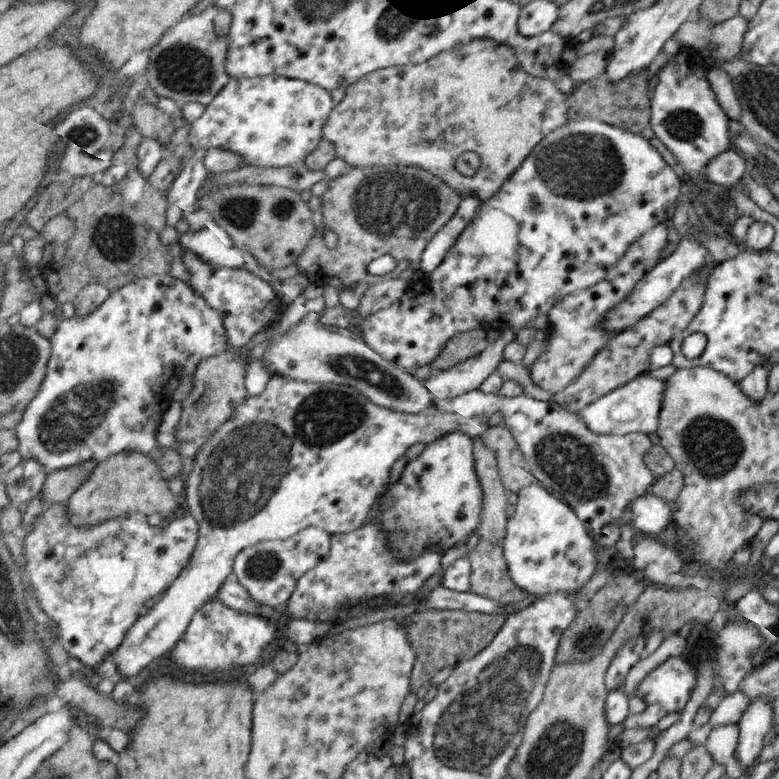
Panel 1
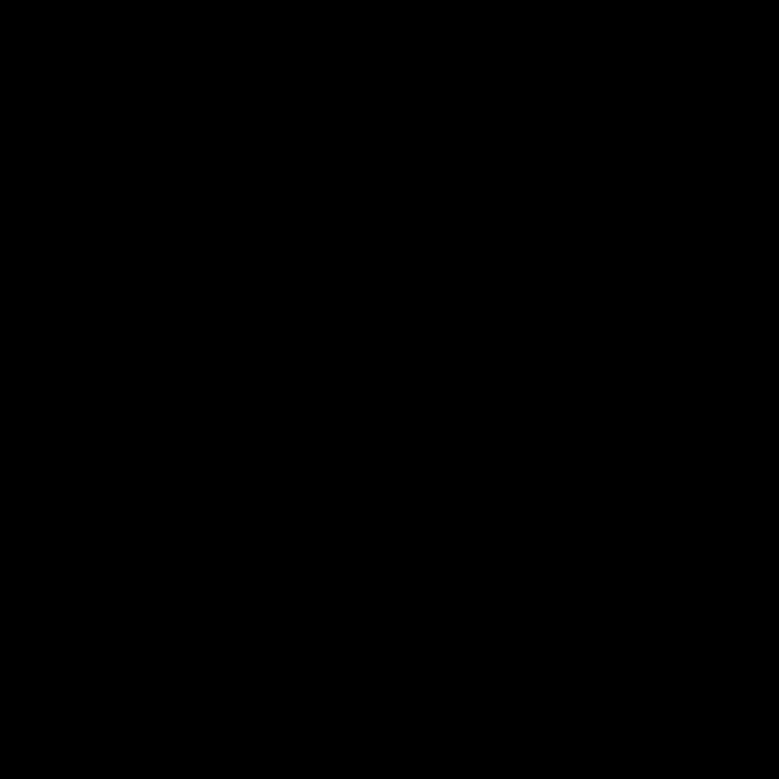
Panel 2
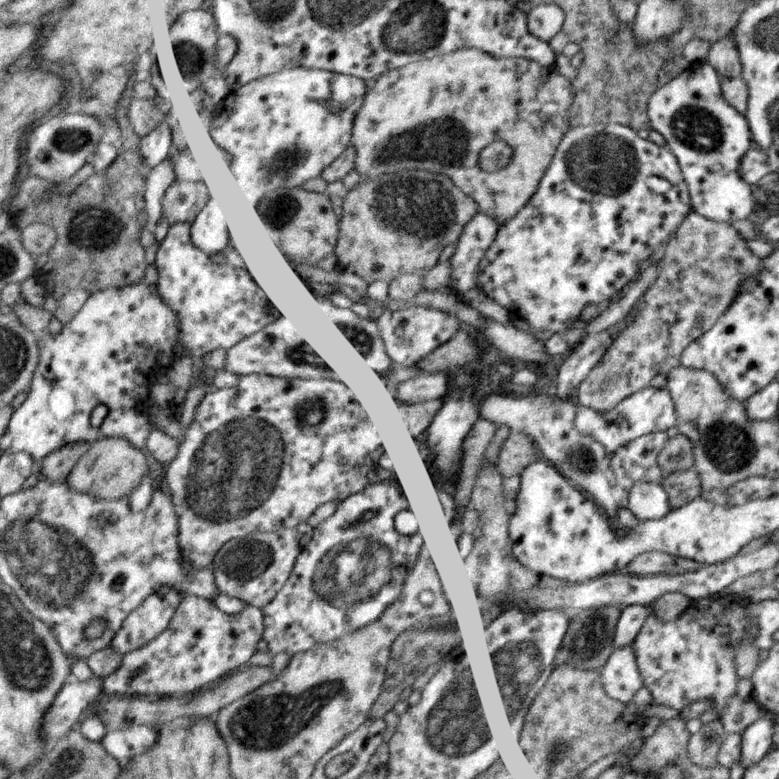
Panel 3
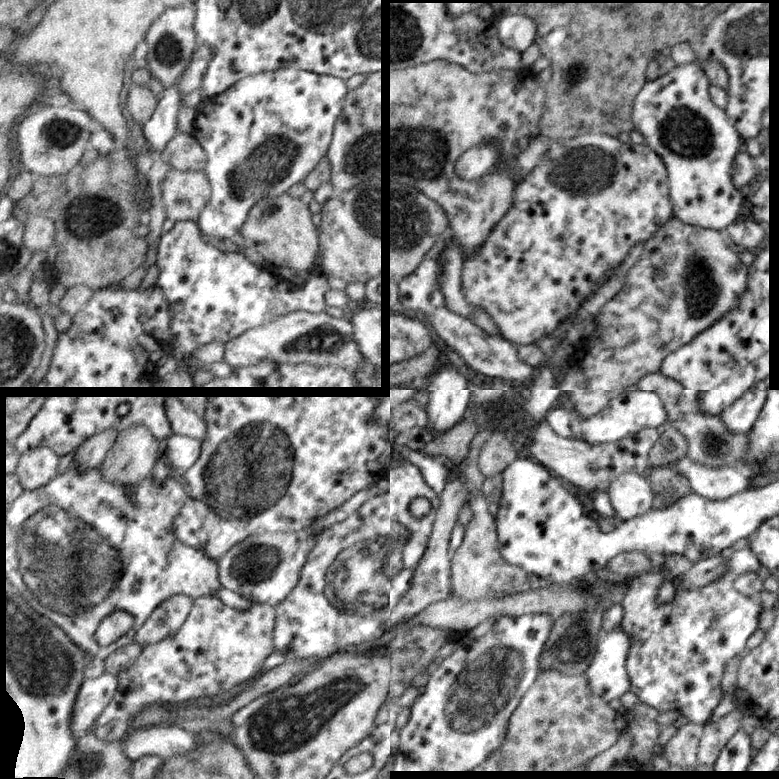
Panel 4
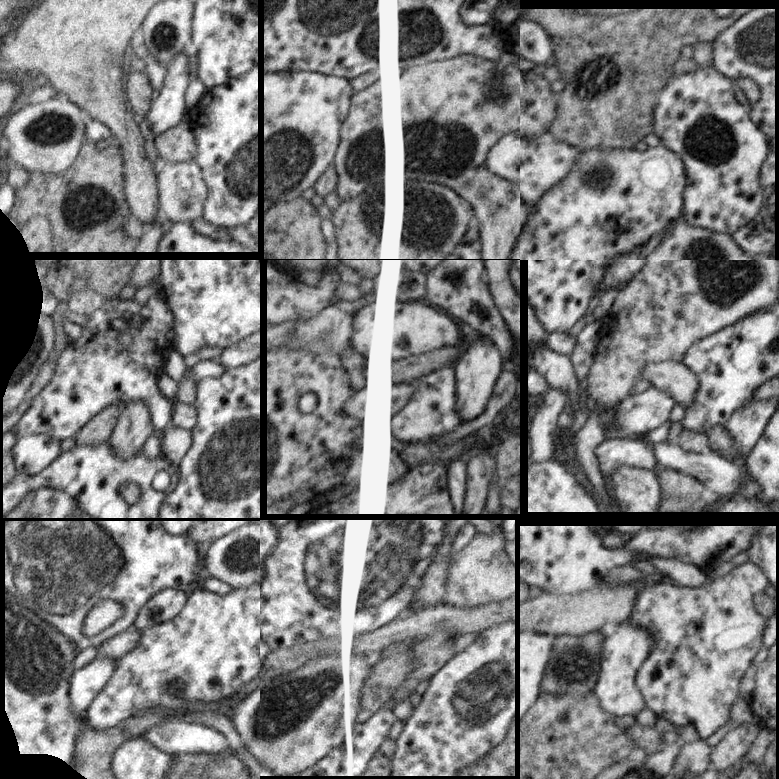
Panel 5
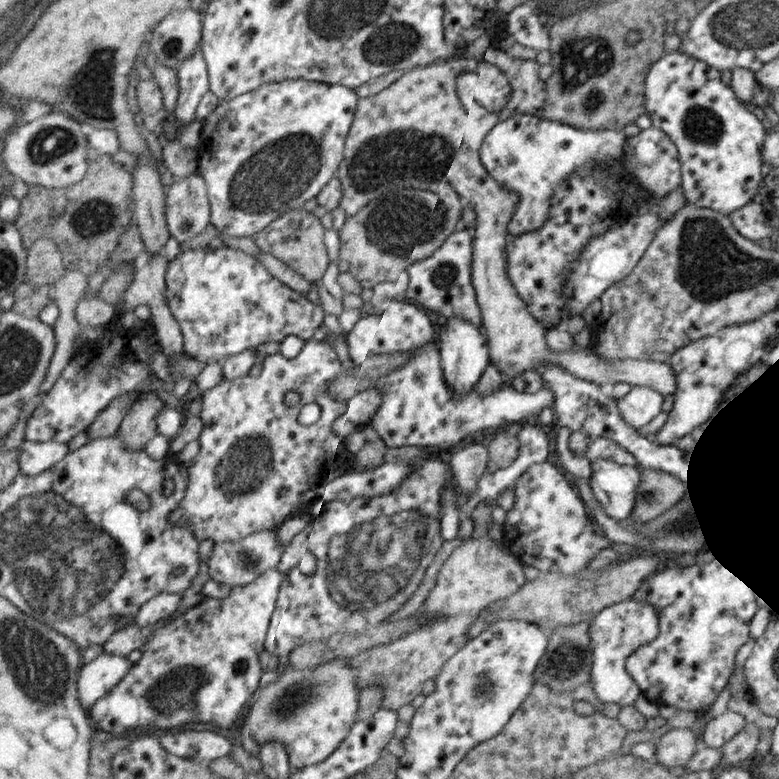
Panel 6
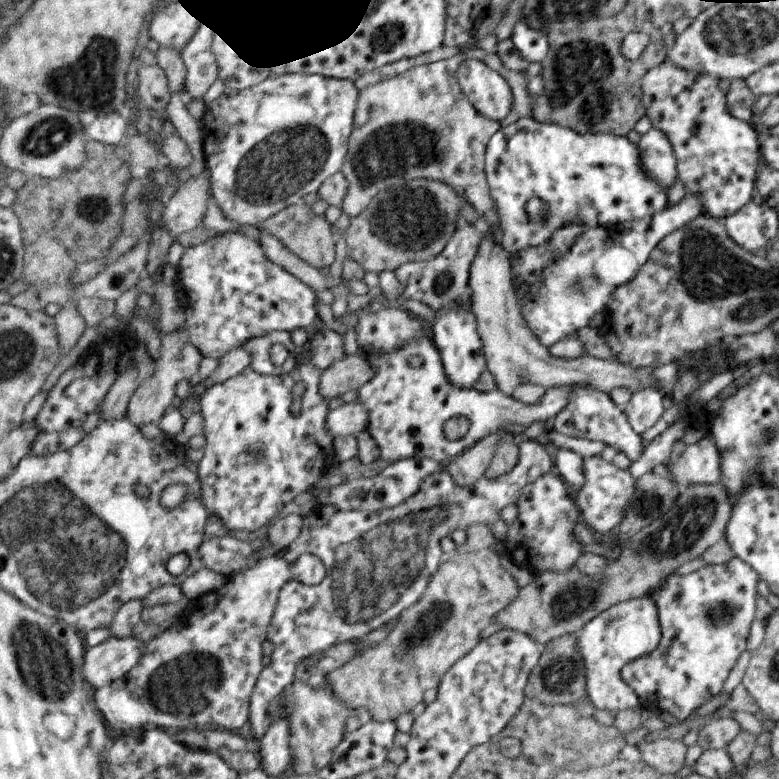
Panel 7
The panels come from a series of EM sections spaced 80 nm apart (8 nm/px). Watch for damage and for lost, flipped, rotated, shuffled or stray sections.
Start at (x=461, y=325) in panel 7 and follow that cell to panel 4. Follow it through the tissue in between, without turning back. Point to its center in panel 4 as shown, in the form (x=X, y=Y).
(x=451, y=398)

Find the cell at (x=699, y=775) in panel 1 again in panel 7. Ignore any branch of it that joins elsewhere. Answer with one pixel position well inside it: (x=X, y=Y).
(x=665, y=756)

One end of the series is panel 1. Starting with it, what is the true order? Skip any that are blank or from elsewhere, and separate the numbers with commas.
1, 3, 4, 5, 6, 7

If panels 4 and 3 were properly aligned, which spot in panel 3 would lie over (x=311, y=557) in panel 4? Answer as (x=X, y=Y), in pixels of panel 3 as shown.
(x=298, y=554)

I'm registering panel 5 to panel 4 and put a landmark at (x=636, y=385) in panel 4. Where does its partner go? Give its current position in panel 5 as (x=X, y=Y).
(x=658, y=375)

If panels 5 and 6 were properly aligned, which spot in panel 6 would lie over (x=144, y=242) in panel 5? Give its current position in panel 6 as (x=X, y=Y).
(x=151, y=257)

